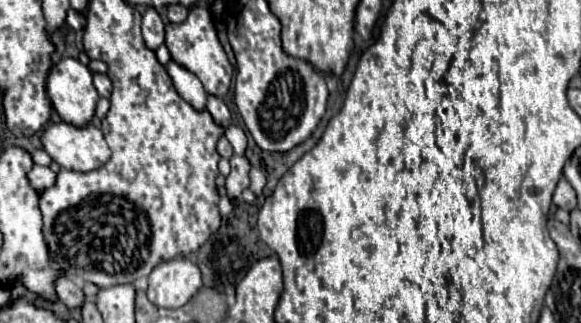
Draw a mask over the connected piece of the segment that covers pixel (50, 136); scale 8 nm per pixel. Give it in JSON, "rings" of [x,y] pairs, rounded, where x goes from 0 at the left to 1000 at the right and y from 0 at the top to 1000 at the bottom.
{"rings":[[[83,384],[69,433],[86,489],[117,526],[151,533],[176,514],[189,489],[182,433],[162,384]]]}

